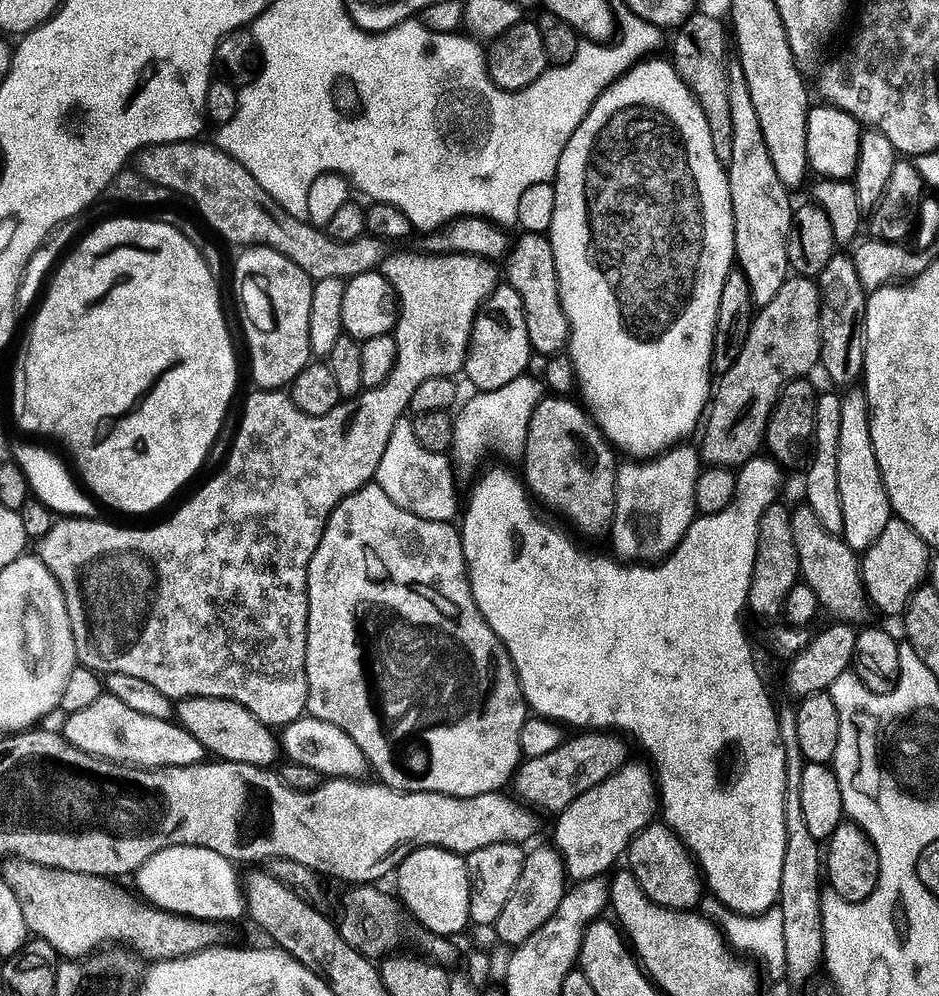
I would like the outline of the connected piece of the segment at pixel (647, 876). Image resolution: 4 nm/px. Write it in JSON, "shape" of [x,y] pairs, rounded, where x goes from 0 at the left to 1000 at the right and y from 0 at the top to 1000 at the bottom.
{"shape":[[[695,825],[673,843],[667,856],[670,874],[689,901],[699,909],[711,913],[738,913],[750,899],[749,881],[740,860],[721,841],[720,836],[706,825]]]}

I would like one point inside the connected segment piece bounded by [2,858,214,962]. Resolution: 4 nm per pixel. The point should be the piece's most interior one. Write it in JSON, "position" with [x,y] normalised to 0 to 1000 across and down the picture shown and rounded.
{"position":[83,919]}

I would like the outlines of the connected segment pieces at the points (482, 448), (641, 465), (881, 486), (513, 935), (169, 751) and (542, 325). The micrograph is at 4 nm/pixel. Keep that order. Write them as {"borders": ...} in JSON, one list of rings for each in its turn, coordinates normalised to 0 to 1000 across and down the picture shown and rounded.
{"borders":[[[[559,376],[532,392],[504,397],[505,400],[487,416],[481,456],[489,485],[502,485],[506,481],[507,472],[523,451],[532,452],[543,460],[557,457],[564,422],[581,397],[578,383],[573,380],[569,382],[565,378]]],[[[724,446],[698,460],[661,465],[656,474],[656,514],[650,531],[653,557],[666,565],[694,566],[716,557],[743,520],[744,451]]],[[[918,390],[904,391],[898,399],[892,440],[892,484],[898,510],[897,540],[908,553],[919,556],[939,538],[952,516],[935,460],[931,455],[924,397]]],[[[591,850],[571,851],[563,854],[558,861],[556,882],[552,882],[552,890],[547,890],[547,898],[543,898],[543,906],[535,914],[530,926],[526,929],[528,940],[537,948],[553,950],[559,948],[573,934],[594,918],[594,910],[599,910],[601,900],[605,897],[607,885],[601,874],[601,863]]],[[[111,697],[98,709],[75,719],[67,737],[83,753],[110,763],[119,763],[122,767],[134,767],[142,771],[197,771],[218,766],[219,754],[215,747],[207,742],[197,731],[183,723],[155,721],[155,717],[147,717],[147,713],[138,713],[138,709],[128,705],[126,701]]],[[[568,233],[555,236],[555,241],[544,246],[539,258],[541,265],[540,288],[552,291],[552,299],[556,299],[556,307],[560,315],[560,331],[564,335],[567,352],[572,358],[587,359],[597,356],[605,348],[605,341],[609,338],[609,332],[603,319],[603,311],[596,304],[596,284],[594,283],[594,271],[590,263],[590,251],[588,242],[583,236],[574,237]]]]}

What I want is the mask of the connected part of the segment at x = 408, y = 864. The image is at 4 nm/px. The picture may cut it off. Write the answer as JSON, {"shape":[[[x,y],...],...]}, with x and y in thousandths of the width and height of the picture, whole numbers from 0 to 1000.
{"shape":[[[450,851],[441,857],[437,857],[437,861],[428,864],[420,877],[421,884],[423,892],[421,895],[427,905],[430,903],[429,911],[437,917],[439,924],[441,922],[448,928],[448,933],[453,937],[486,942],[489,936],[494,936],[501,932],[501,878],[495,860],[470,851]]]}

